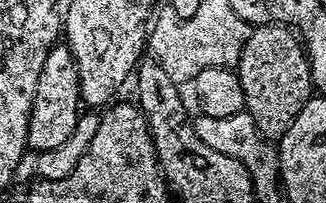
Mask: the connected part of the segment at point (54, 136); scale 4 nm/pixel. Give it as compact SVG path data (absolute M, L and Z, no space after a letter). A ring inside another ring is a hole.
M54 45L47 53L47 61L43 61L43 69L39 73L39 85L35 85L35 97L29 114L25 142L28 150L38 153L59 149L67 137L71 137L79 116L81 82L77 77L77 66L68 46Z

